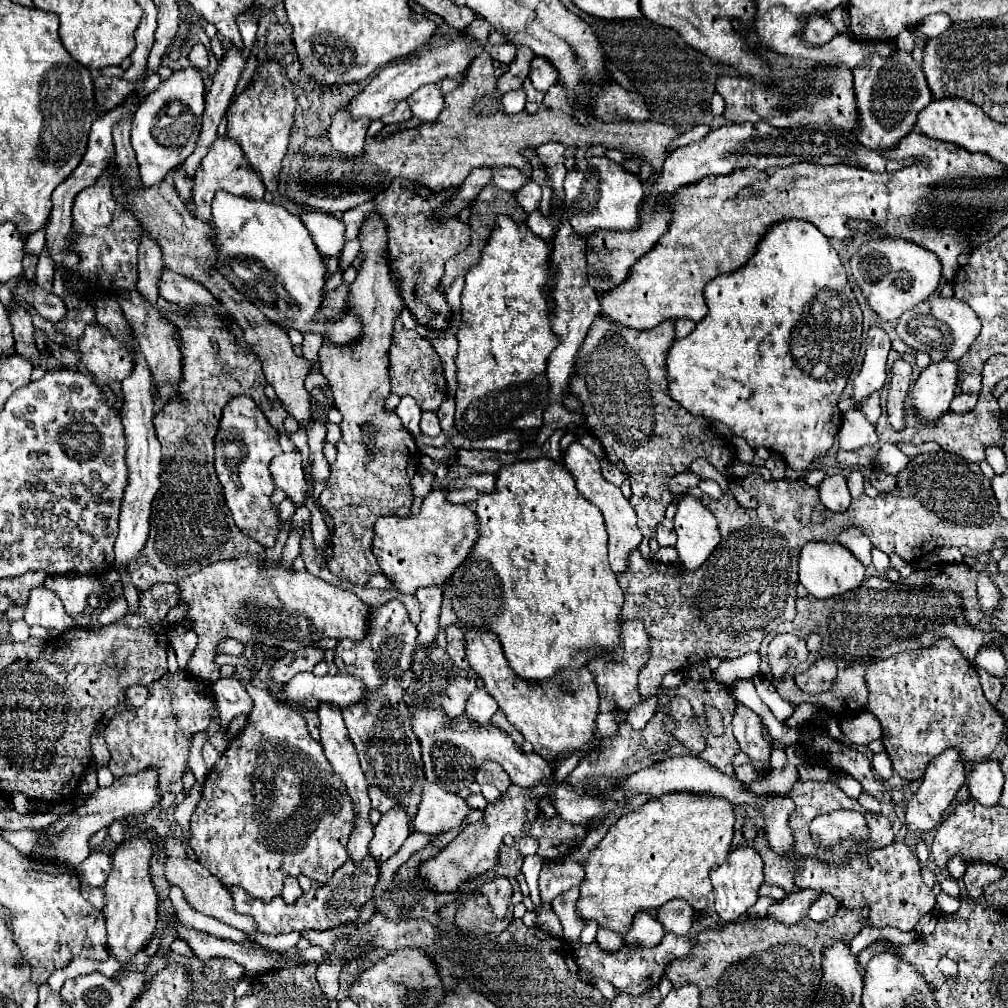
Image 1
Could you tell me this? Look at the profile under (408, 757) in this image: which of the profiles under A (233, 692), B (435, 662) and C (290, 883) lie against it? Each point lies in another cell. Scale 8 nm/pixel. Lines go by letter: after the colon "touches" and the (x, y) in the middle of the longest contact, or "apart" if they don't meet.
A: apart
B: touches (412, 656)
C: apart

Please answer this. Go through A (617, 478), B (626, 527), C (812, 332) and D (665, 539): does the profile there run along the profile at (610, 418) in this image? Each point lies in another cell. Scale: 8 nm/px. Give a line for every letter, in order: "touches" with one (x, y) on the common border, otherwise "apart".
A: touches (622, 471)
B: touches (636, 517)
C: touches (671, 396)
D: touches (657, 526)

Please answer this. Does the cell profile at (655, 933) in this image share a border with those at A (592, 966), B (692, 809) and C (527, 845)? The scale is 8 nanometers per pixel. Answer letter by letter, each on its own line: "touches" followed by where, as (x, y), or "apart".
A: touches (649, 946)
B: touches (633, 920)
C: apart

